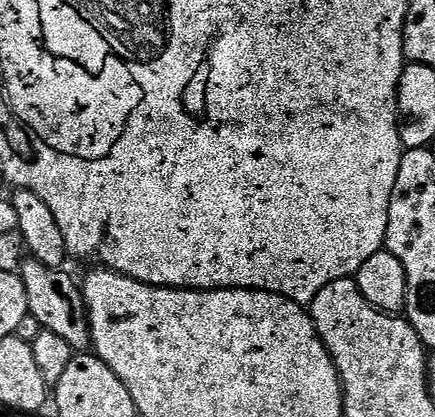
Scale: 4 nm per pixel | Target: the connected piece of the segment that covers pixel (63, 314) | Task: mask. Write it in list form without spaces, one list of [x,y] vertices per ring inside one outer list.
[[[28,257],[21,263],[18,274],[22,277],[22,285],[26,285],[26,301],[28,302],[28,313],[33,320],[40,322],[39,326],[45,331],[56,334],[70,345],[73,352],[84,353],[91,348],[92,330],[88,324],[88,307],[84,304],[84,293],[79,282],[76,283],[67,275],[67,270],[59,267],[47,267],[42,261]]]

